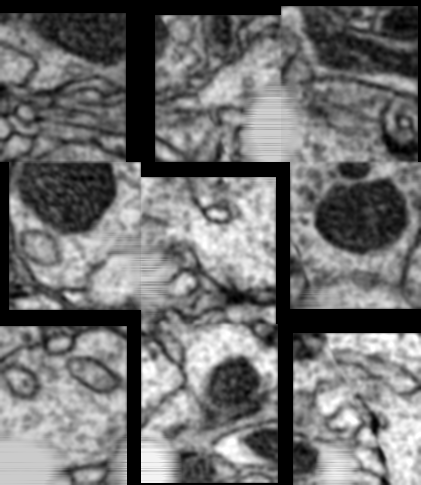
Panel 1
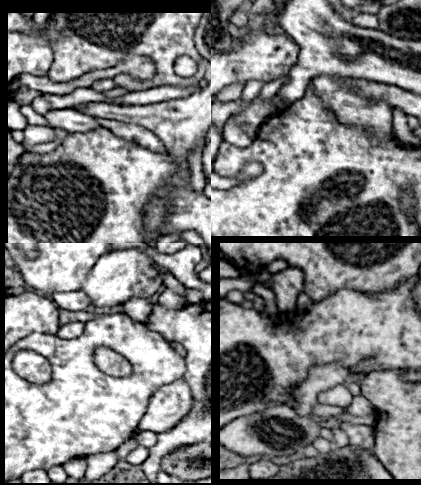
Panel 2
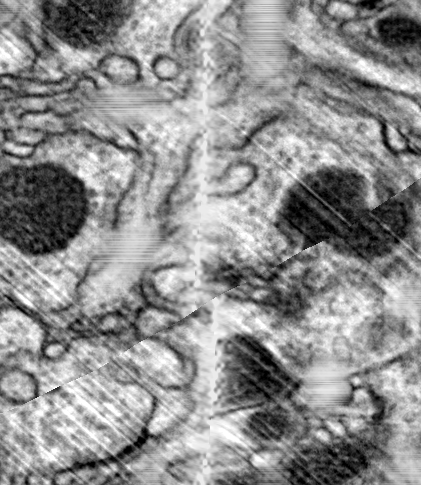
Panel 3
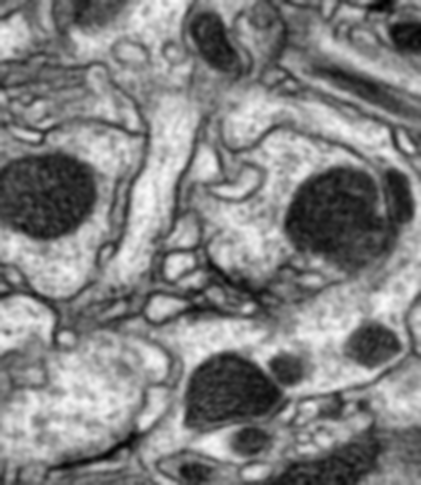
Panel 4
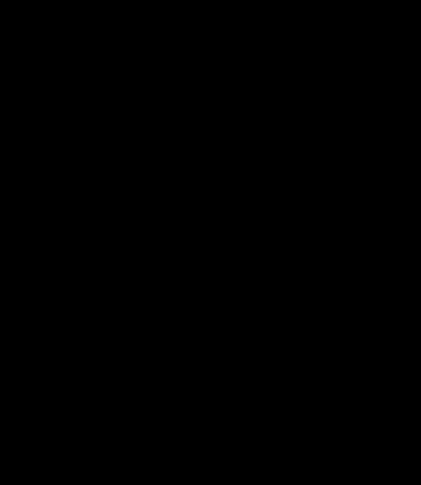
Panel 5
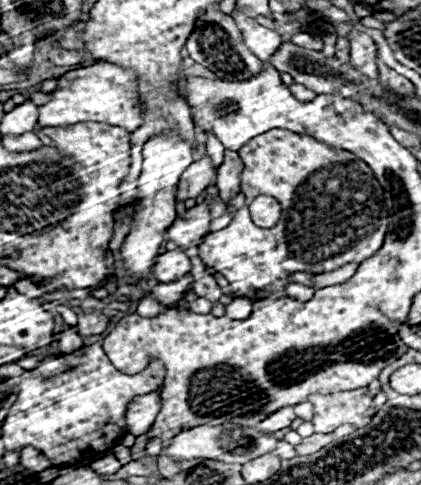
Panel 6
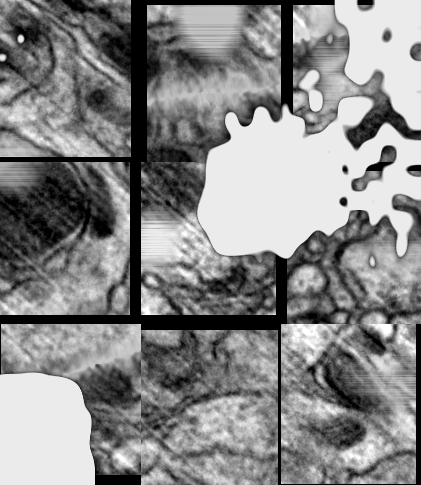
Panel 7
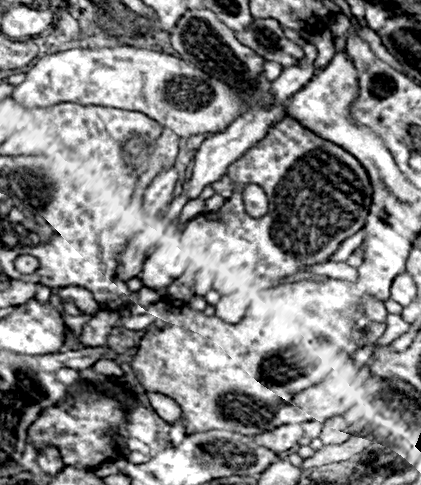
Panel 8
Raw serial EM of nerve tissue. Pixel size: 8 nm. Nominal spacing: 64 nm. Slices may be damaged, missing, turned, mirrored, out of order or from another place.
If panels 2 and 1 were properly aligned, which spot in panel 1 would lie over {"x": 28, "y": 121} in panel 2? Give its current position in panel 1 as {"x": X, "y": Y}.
{"x": 12, "y": 130}

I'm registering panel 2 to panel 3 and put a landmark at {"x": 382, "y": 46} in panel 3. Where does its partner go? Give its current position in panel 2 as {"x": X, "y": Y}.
{"x": 390, "y": 42}

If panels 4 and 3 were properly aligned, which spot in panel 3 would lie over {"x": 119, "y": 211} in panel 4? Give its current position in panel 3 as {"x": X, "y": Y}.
{"x": 108, "y": 225}

